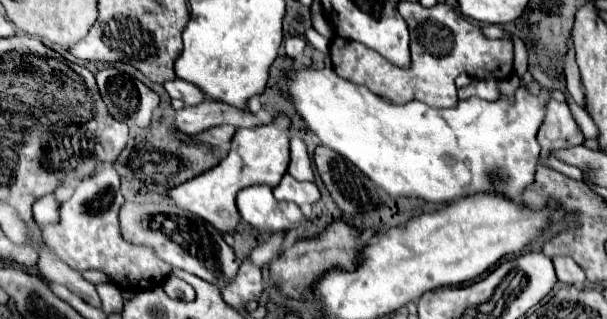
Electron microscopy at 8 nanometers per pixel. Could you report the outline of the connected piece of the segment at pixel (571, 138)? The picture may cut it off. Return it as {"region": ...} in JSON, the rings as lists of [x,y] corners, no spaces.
{"region":[[[550,100],[546,106],[546,118],[538,130],[538,142],[542,146],[540,156],[545,158],[554,148],[570,148],[584,142],[584,134],[576,126],[566,102]]]}

